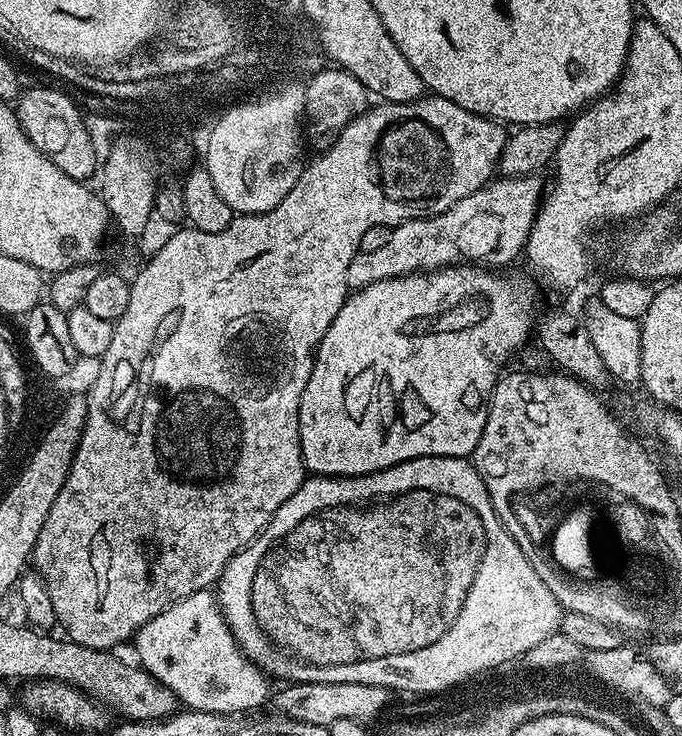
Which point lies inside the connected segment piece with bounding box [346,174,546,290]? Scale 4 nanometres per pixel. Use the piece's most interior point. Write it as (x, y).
(491, 226)

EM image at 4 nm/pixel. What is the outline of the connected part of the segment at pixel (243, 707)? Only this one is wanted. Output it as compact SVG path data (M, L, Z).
M203 588L174 602L166 610L162 610L162 614L150 618L150 622L146 622L136 631L135 644L135 659L139 667L150 673L162 686L169 688L185 709L228 718L231 717L231 712L246 712L250 708L258 707L264 699L264 703L269 699L269 677L238 646L220 612L220 601L216 599L215 591Z

